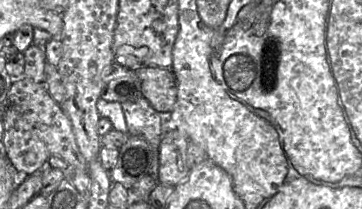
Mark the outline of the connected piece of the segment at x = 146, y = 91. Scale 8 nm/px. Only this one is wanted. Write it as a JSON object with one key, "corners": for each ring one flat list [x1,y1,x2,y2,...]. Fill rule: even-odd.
{"corners":[[143,66,135,71,143,96,157,112,167,116,177,99,177,81,171,68]]}

